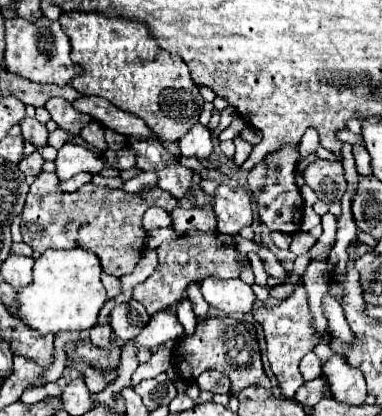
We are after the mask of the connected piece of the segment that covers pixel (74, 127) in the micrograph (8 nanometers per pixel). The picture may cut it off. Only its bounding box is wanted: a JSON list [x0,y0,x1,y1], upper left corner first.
[44,97,92,135]

